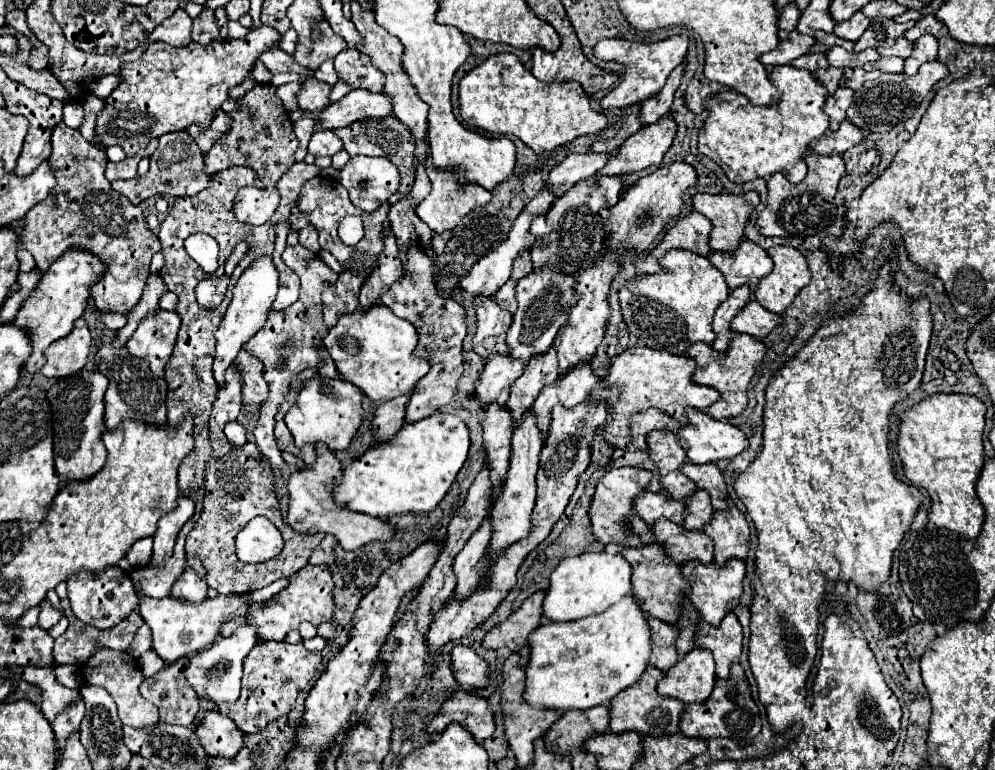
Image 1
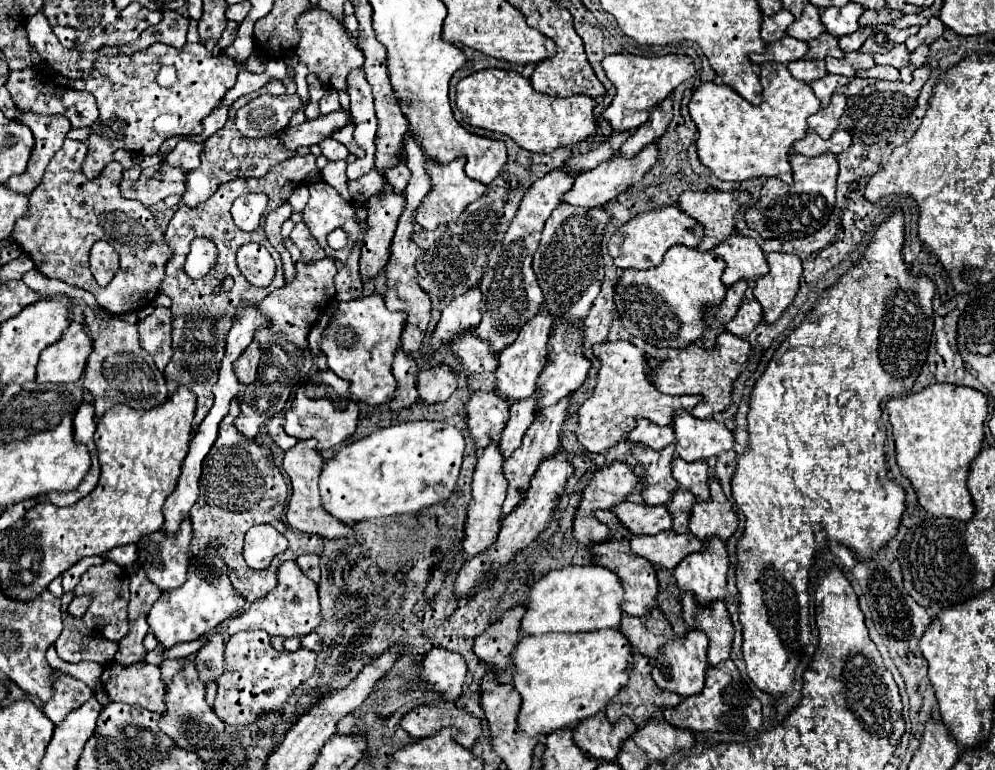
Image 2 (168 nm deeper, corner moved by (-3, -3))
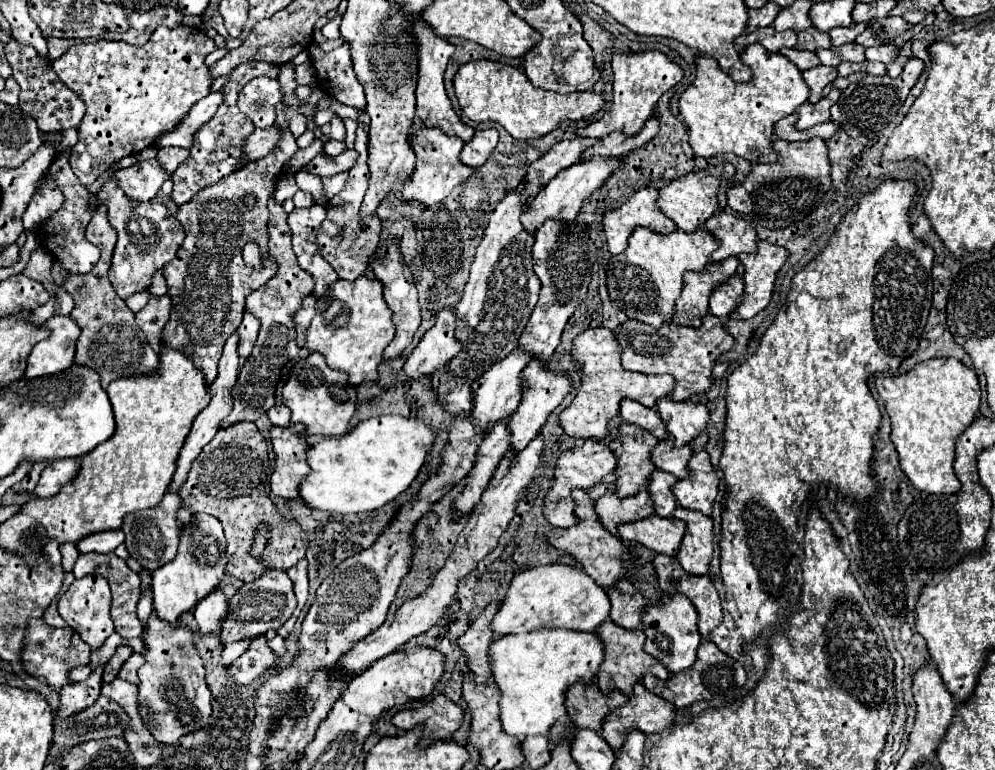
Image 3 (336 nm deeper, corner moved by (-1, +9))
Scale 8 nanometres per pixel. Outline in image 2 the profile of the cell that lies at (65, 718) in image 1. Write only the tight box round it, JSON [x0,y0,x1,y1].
[42,670,94,724]

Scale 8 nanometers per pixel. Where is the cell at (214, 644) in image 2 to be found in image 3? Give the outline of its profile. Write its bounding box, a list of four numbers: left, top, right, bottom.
[194,592,226,636]

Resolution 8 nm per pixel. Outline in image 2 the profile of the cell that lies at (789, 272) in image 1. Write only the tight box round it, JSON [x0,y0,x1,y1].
[754,252,802,324]

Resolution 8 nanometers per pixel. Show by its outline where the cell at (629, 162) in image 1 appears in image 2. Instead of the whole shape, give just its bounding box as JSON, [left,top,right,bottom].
[560,144,658,208]

